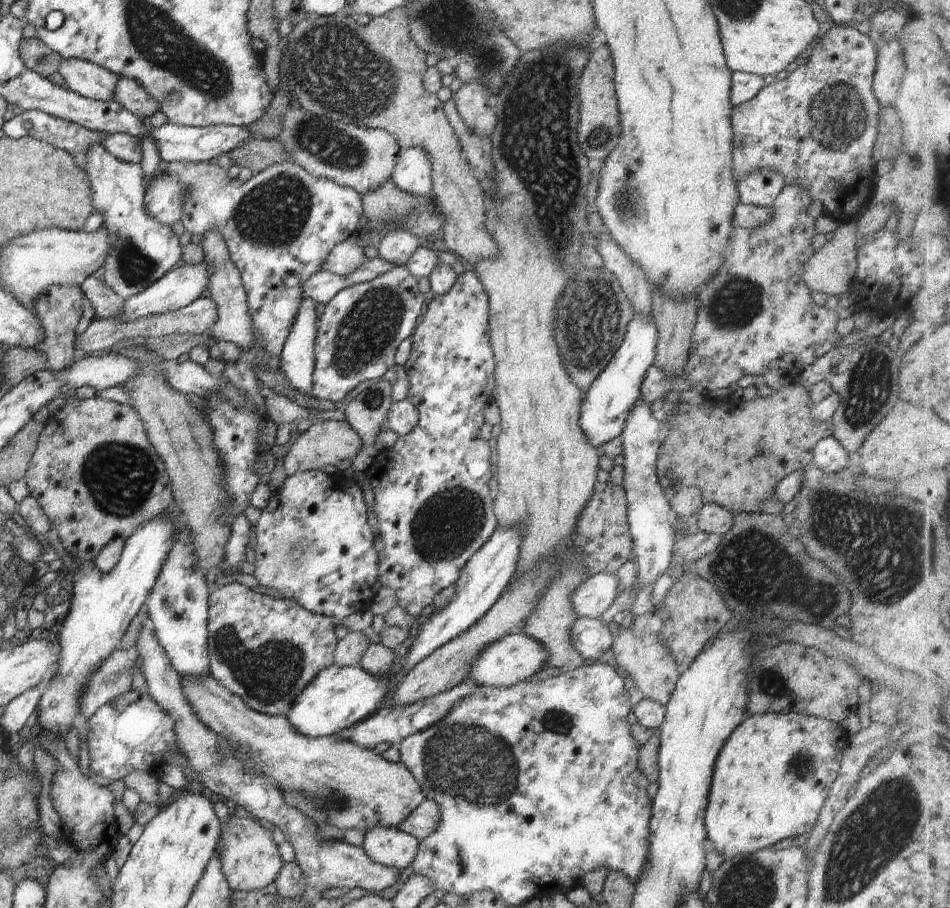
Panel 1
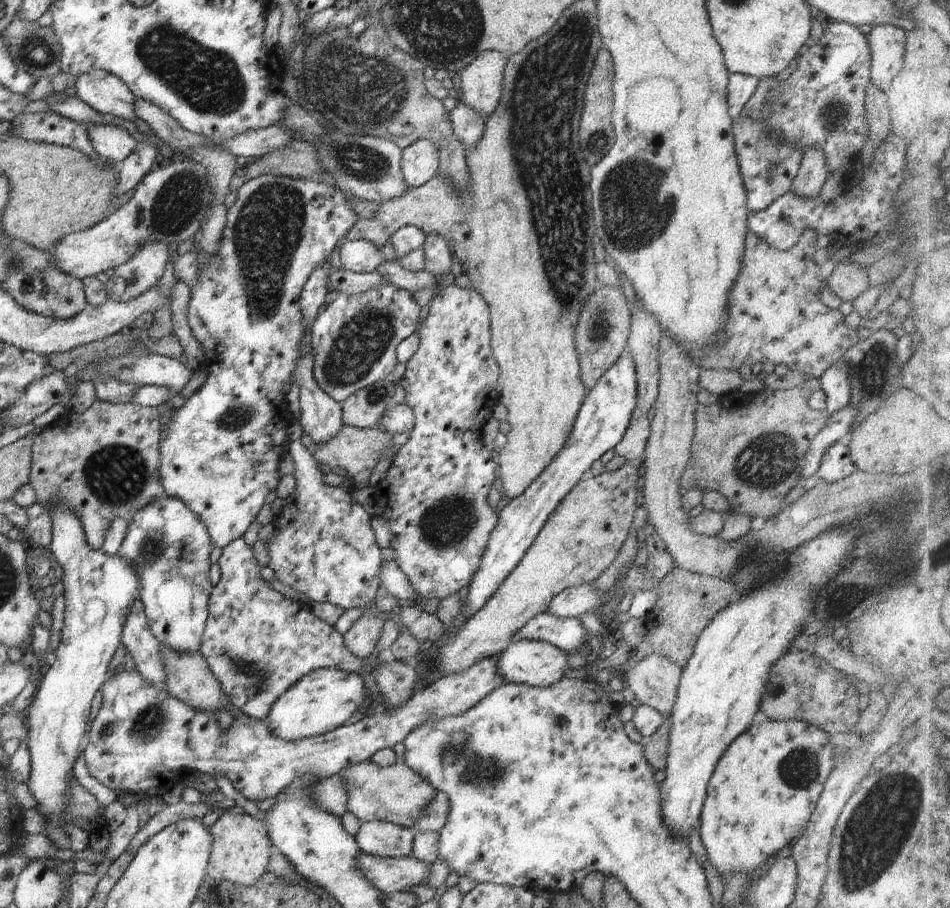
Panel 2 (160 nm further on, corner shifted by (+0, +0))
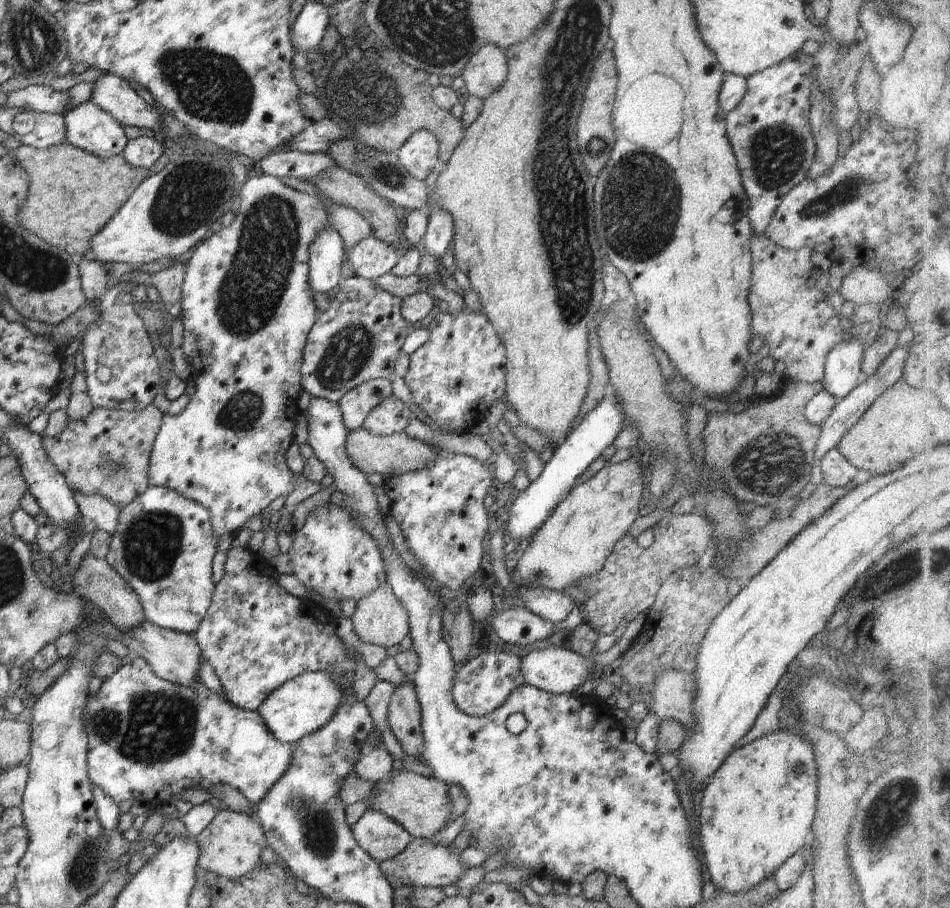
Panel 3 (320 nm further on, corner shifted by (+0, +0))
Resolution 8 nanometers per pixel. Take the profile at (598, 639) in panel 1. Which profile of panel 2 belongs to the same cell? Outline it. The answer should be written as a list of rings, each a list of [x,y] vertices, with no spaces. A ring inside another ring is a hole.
[[[543,613],[526,622],[520,632],[514,634],[513,642],[520,640],[546,642],[565,654],[575,654],[590,638],[587,638],[587,630],[577,617],[557,618]]]

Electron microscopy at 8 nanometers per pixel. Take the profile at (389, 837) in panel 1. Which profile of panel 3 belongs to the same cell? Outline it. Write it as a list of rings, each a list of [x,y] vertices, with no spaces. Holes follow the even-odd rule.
[[[368,810],[351,827],[356,843],[377,863],[395,858],[413,836],[382,812]]]

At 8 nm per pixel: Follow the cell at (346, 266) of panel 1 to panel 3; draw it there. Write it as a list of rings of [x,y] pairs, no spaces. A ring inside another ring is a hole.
[[[373,234],[355,244],[347,254],[348,260],[359,277],[374,281],[388,274],[396,266],[400,253]]]

